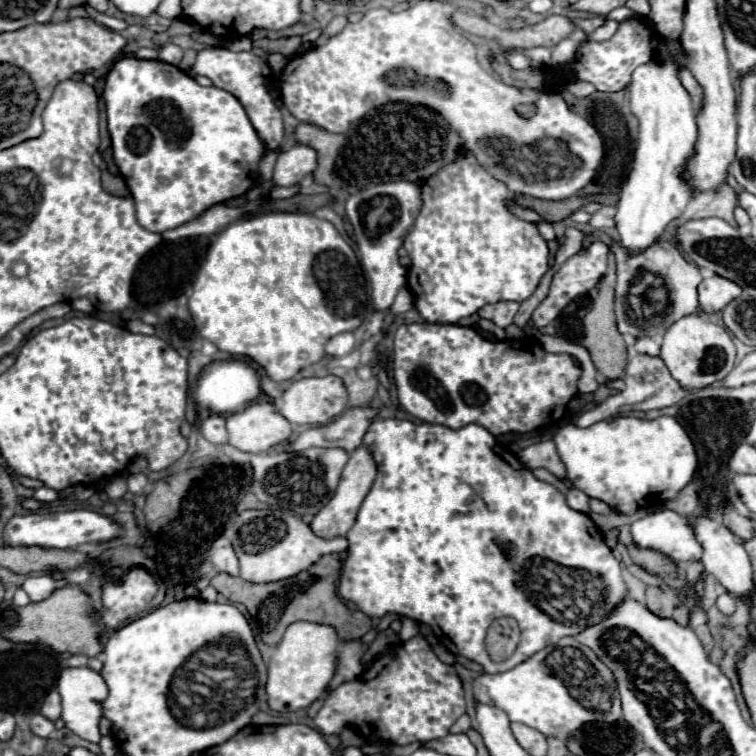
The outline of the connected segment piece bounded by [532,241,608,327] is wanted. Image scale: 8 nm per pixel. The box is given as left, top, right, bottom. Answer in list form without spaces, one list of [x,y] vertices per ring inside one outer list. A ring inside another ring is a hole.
[[[594,241],[588,249],[582,249],[578,251],[574,257],[570,257],[562,267],[560,271],[554,275],[552,279],[552,285],[550,285],[550,293],[548,297],[544,299],[544,303],[540,303],[540,307],[532,313],[532,321],[538,325],[538,327],[544,327],[548,325],[550,321],[554,321],[560,311],[578,295],[584,295],[588,293],[596,283],[598,279],[604,275],[606,271],[606,265],[608,265],[608,245],[602,243],[602,241]]]

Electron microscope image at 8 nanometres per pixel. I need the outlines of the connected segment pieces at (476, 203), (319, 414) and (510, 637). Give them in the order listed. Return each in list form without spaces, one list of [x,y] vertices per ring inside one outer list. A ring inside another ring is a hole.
[[[462,151],[456,161],[428,177],[424,185],[420,185],[420,191],[422,211],[404,239],[404,249],[412,261],[408,269],[408,289],[414,293],[414,307],[426,323],[458,323],[488,303],[500,299],[522,303],[536,291],[548,271],[548,243],[536,223],[528,223],[510,213],[510,207],[516,205],[516,193],[510,193],[504,181],[492,177],[474,153]]]
[[[312,377],[294,381],[282,395],[278,413],[296,425],[324,425],[346,409],[346,389],[338,377]]]
[[[502,617],[496,619],[492,623],[492,627],[488,629],[488,651],[490,657],[494,661],[498,659],[506,659],[508,655],[512,655],[512,651],[516,649],[518,641],[520,641],[520,629],[518,623],[510,617]]]

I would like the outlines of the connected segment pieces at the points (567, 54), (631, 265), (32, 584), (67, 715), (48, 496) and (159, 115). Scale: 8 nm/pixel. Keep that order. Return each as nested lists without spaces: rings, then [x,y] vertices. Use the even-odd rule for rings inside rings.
[[[576,29],[568,39],[560,41],[560,43],[552,49],[552,67],[564,67],[566,63],[570,63],[570,61],[572,61],[572,55],[574,55],[574,51],[576,51],[576,47],[578,47],[580,43],[584,43],[584,41],[586,41],[586,35],[584,35],[580,29]]]
[[[660,241],[656,245],[652,245],[648,251],[640,253],[636,259],[624,259],[624,255],[620,253],[622,249],[618,247],[614,253],[615,258],[618,259],[618,281],[616,281],[616,321],[618,321],[618,331],[622,335],[636,335],[636,337],[656,337],[660,335],[668,325],[672,325],[676,319],[690,315],[694,311],[698,311],[698,303],[696,303],[696,287],[702,281],[700,269],[692,263],[688,263],[680,249],[670,243],[670,241]],[[644,273],[652,273],[656,277],[660,277],[664,281],[664,289],[668,293],[666,299],[666,309],[664,313],[656,313],[650,317],[632,317],[632,307],[630,307],[630,297],[632,293],[646,293],[646,287],[638,287],[638,279]]]
[[[38,575],[38,577],[26,577],[22,583],[22,589],[28,593],[32,601],[42,601],[50,597],[50,593],[62,585],[64,581],[52,581],[50,575]]]
[[[66,667],[62,669],[58,679],[58,693],[62,697],[62,721],[66,723],[66,727],[78,737],[90,743],[98,743],[100,741],[98,721],[102,717],[102,701],[108,695],[108,687],[100,673],[92,671],[90,667]]]
[[[40,487],[40,489],[34,491],[34,499],[44,501],[44,503],[52,503],[52,501],[56,501],[56,499],[62,499],[62,495],[56,493],[56,491],[50,489],[50,487]]]
[[[122,57],[106,77],[104,101],[112,155],[134,197],[136,217],[144,229],[154,233],[176,229],[200,217],[206,209],[246,195],[252,187],[260,185],[258,163],[266,153],[266,145],[250,123],[240,101],[228,91],[202,87],[170,63]]]

